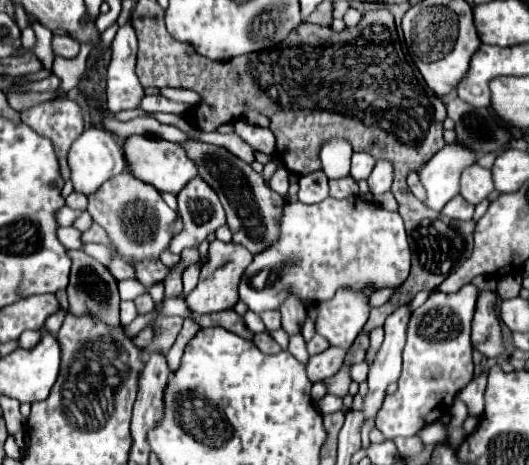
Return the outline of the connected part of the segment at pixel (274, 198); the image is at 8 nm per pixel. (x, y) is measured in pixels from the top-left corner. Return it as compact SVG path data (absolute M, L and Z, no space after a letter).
M183 141L181 147L185 149L187 157L195 163L199 177L205 179L219 195L221 205L227 213L227 225L233 233L233 241L247 247L253 255L269 247L277 239L277 213L281 213L281 201L285 199L271 191L263 183L263 177L257 171L253 171L249 163L235 157L223 147L205 141Z

